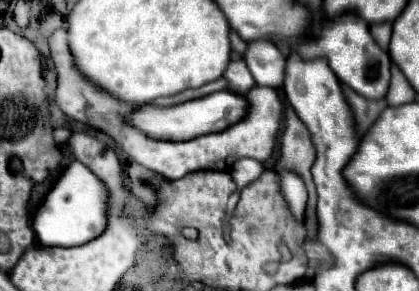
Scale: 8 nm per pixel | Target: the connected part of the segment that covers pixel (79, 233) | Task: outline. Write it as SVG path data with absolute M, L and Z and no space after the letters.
M71 162L57 184L45 198L45 204L37 210L33 218L33 230L37 242L43 246L79 246L91 242L95 236L101 236L107 228L107 208L109 208L109 190L85 164Z

